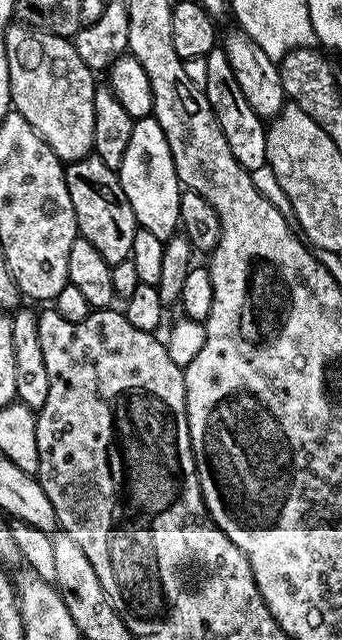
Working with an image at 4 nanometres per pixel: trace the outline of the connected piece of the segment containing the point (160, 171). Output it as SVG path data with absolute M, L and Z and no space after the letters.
M155 116L141 117L135 121L129 135L129 147L125 147L125 159L121 159L121 167L117 172L121 191L125 191L129 207L133 207L139 228L157 235L157 239L165 243L170 237L176 236L179 229L181 186L165 131L161 131L161 123L157 123Z

